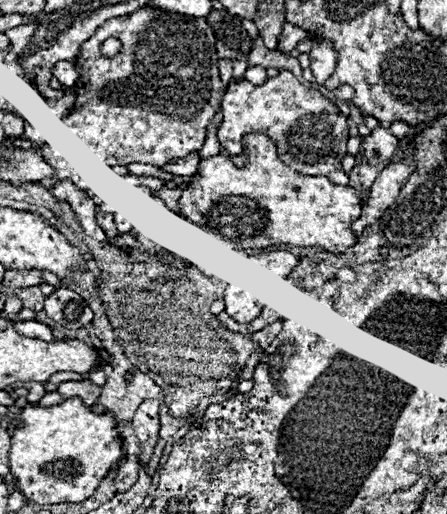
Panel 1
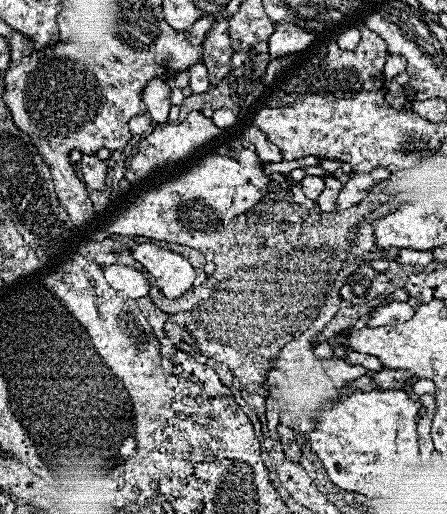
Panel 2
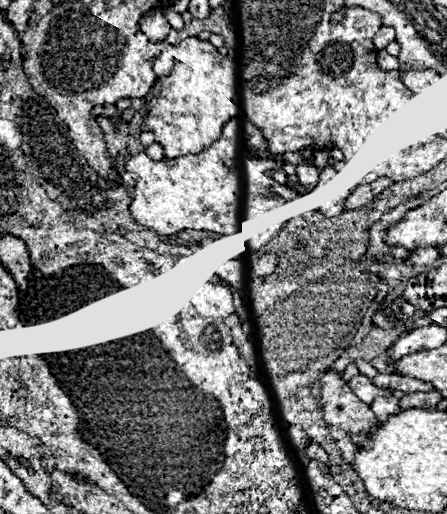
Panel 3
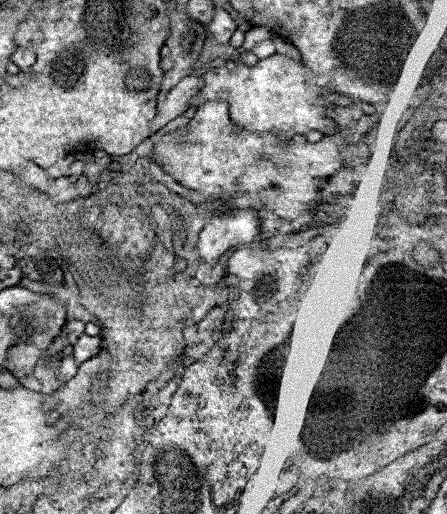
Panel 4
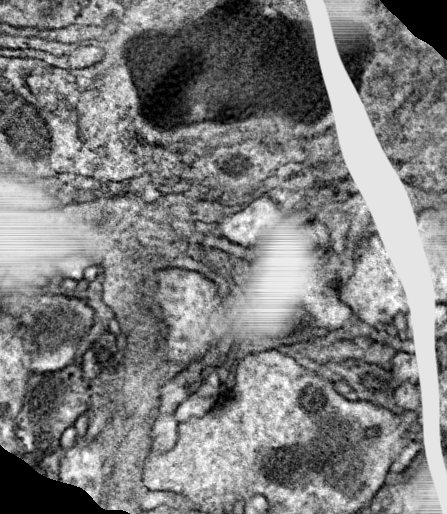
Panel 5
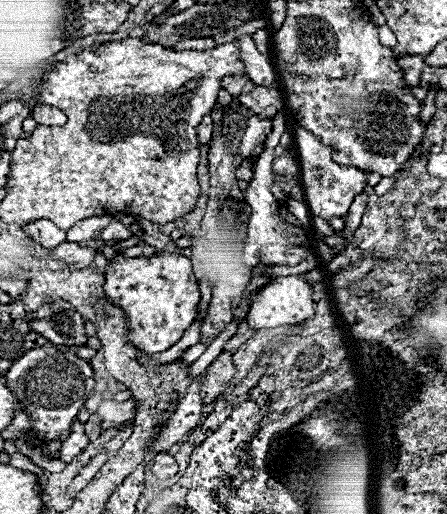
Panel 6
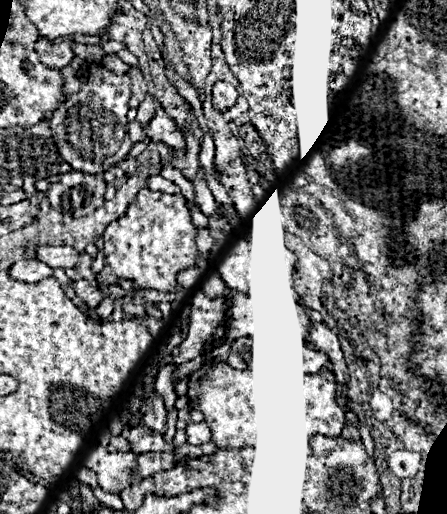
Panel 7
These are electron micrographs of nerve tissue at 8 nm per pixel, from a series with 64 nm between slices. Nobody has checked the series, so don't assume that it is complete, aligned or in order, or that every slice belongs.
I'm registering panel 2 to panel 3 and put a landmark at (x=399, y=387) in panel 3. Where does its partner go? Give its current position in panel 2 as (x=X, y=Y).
(x=365, y=366)

